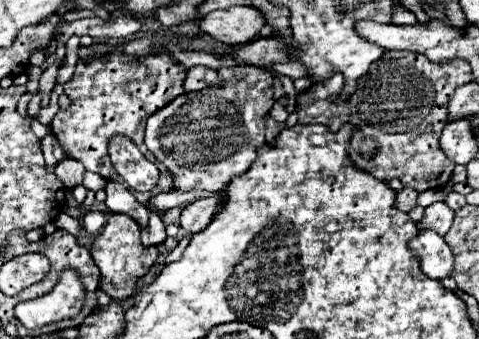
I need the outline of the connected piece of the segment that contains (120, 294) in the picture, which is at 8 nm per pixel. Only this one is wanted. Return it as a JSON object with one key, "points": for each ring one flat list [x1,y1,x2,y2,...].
{"points":[[110,213,108,223,102,227,100,235,92,243,90,253,92,253,92,259,102,273,100,289,106,295,114,297,116,301,122,301,122,299,126,299,134,293,136,279,146,275,148,269,154,265,154,261,158,257,156,247,144,247,142,245,140,225,132,217,126,217,126,215,120,215,120,213]]}

